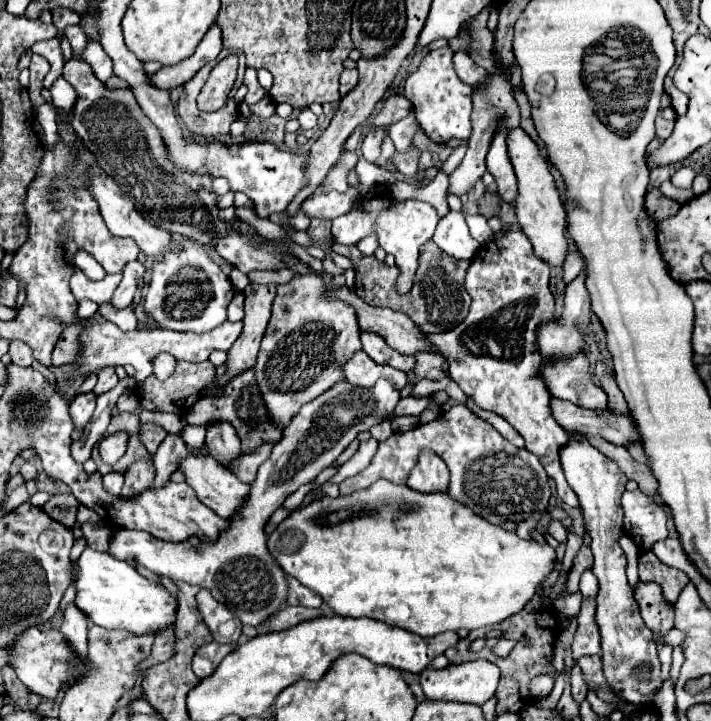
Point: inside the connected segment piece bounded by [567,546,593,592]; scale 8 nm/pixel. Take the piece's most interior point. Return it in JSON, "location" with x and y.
{"location":[583,560]}

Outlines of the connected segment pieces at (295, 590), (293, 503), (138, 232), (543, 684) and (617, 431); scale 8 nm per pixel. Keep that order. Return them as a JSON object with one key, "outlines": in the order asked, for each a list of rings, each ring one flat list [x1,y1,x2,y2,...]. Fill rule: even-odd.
{"outlines":[[[287,576,287,582,289,582,287,604,291,604,291,606,311,606,311,608,319,608,323,604,323,600,315,592,301,586,295,578]],[[311,484,301,486,301,488,295,490,291,496,287,496,287,500,283,502,283,508,287,508,287,510,295,510,295,508,299,508,301,502,303,502,303,498,305,498,313,488,315,488,315,486,311,486]],[[99,172,99,174,91,180,91,184,87,186,87,190,89,190,89,192,95,196,95,200,99,202,101,216,103,216,103,220,105,220,105,224,107,224,107,228,109,228,109,232,111,232,113,236,129,236,129,238,133,238,133,240,137,242,137,246,141,248,141,252,145,252,147,256,159,256,159,254,167,252,167,248,171,248,171,244,175,242,175,240,173,240,173,234,171,234,169,230,159,228,159,226,153,226,151,222,147,222,147,220,139,214,139,210,135,208,133,200,131,200,127,194,123,194,123,192,119,190,119,186,111,180,111,176,107,176,105,172]],[[537,676,537,678,533,678,531,680,531,684,529,684,529,690,531,690,531,696,533,698,545,698,549,692,551,692,551,688,553,688,553,678,549,678,549,676]],[[555,396,551,398,549,408,557,424,569,434,579,432,587,436,601,436,617,446,629,446,635,442,643,444,639,430,635,430,635,422,629,416,615,416,609,408,603,414,597,414,595,410,581,408,569,400,555,400]]]}

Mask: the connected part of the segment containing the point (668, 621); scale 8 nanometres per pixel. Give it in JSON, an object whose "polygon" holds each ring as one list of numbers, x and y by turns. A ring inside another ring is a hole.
{"polygon":[[643,584,635,586,635,600,641,608,643,622,655,634,667,634,673,628,673,606,663,600,663,592,659,584]]}

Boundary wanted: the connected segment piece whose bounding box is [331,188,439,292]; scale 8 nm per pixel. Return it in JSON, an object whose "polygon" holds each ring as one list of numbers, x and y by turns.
{"polygon":[[371,188,371,192,367,192,355,202,355,208,351,208,351,212,333,220,331,234,333,234,333,240,339,244,357,244,365,236,375,234,379,240,379,246,387,254,395,256,397,268,401,270,401,276,397,278,397,290,409,292,413,284,413,274,417,270,419,248,433,238,437,222,439,222,439,216,431,204,425,204,419,200,395,200,389,192,375,194,375,188]]}

